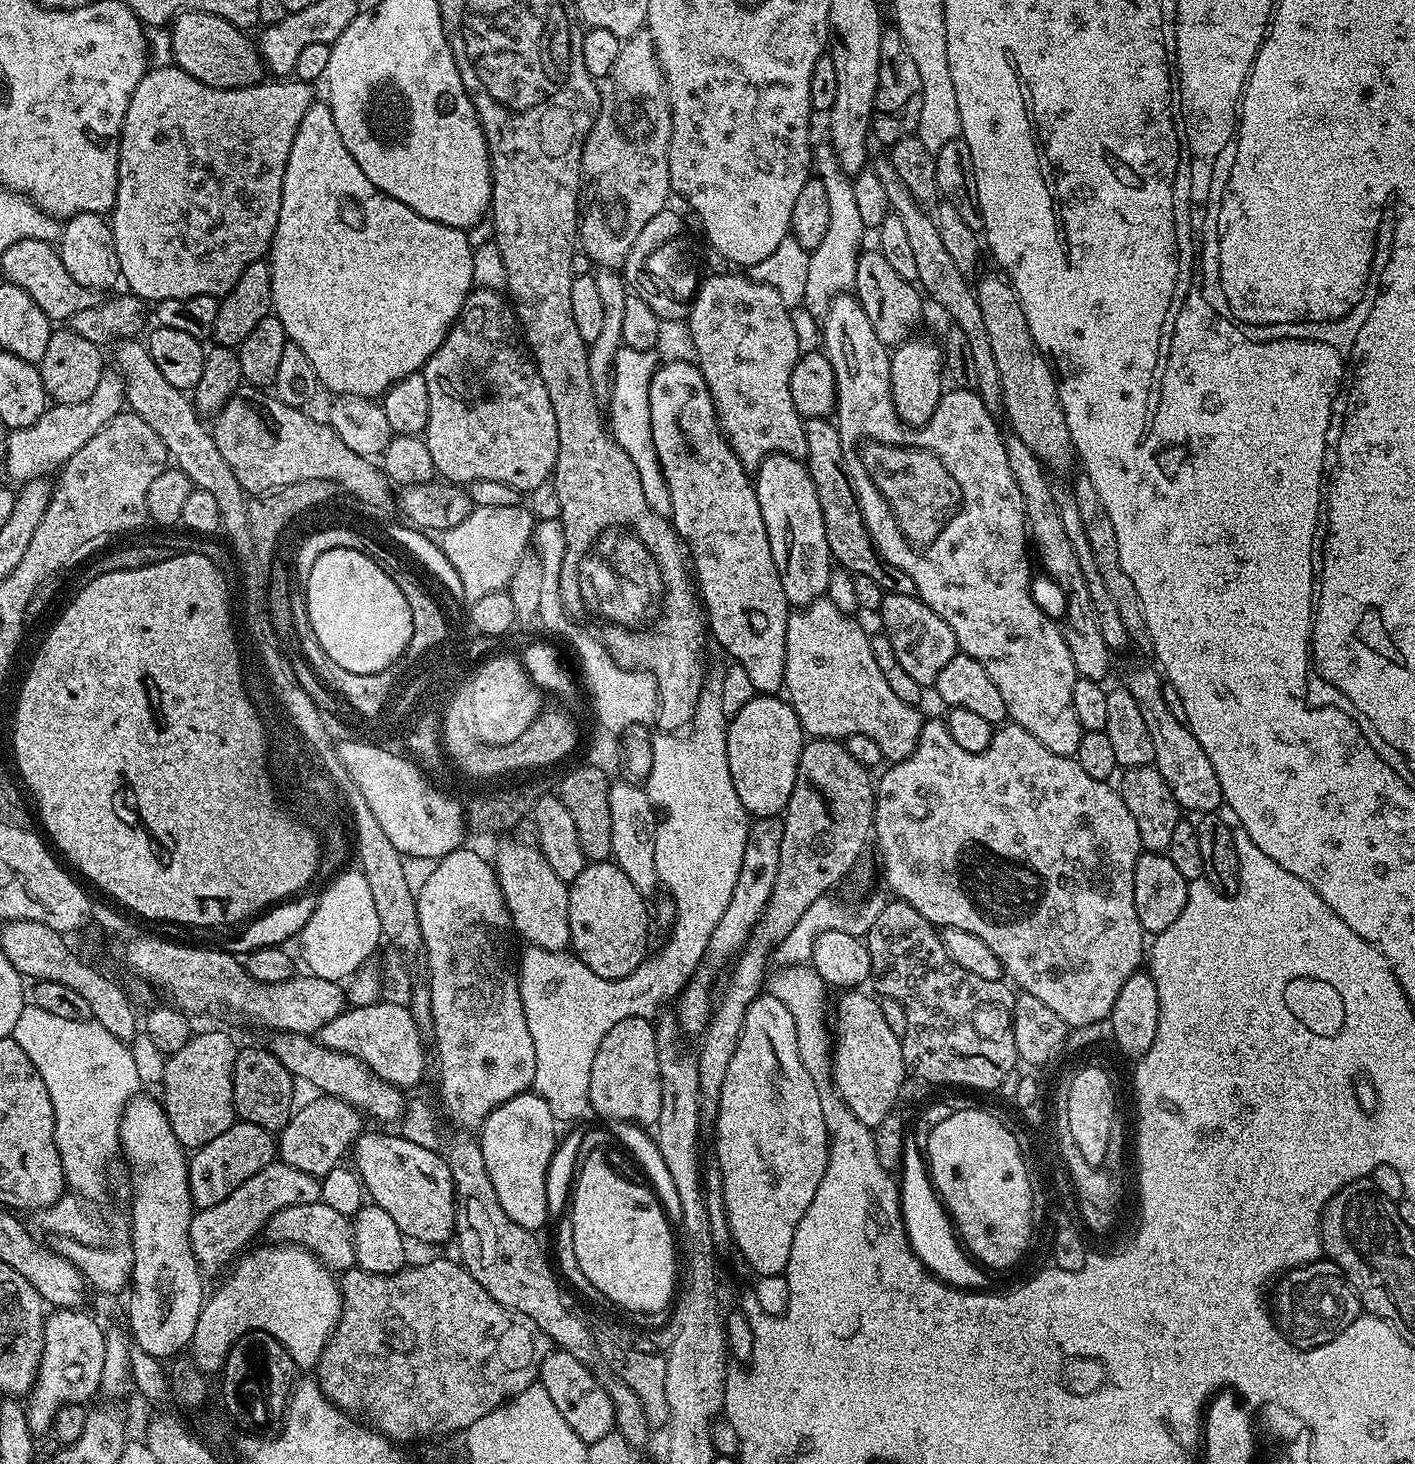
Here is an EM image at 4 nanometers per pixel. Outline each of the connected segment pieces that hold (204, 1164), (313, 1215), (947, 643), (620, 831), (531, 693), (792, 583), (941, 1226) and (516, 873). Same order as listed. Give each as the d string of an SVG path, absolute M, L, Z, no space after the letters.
M237 1122L226 1130L226 1134L218 1134L214 1142L206 1142L206 1146L195 1149L188 1161L188 1194L197 1209L218 1206L222 1198L230 1198L246 1178L254 1178L258 1170L273 1163L278 1156L278 1144L273 1133L262 1126L254 1126Z
M323 1202L286 1206L286 1210L278 1210L278 1214L268 1220L266 1236L277 1244L297 1244L299 1248L312 1252L334 1274L343 1274L356 1267L352 1220Z
M887 593L880 607L878 619L884 627L881 628L883 635L888 636L890 646L894 646L894 654L898 657L899 664L906 669L906 674L910 674L910 678L914 678L914 682L921 686L935 685L938 674L942 674L942 668L958 654L954 630L950 630L948 623L938 618L938 614L934 614L934 610L930 610L930 606L926 606L926 602L922 602L917 595Z
M616 781L609 787L610 792L610 814L611 814L611 848L613 861L619 866L623 873L630 878L630 882L638 891L645 896L651 897L651 893L658 888L657 868L654 866L654 842L656 841L656 829L658 827L658 814L652 800L649 799L647 791L643 787L636 787L630 783Z
M492 654L479 667L481 668L472 680L472 724L476 727L475 739L486 744L513 742L540 715L542 692L515 655Z
M775 452L755 469L754 483L758 510L762 510L762 522L766 522L766 534L770 538L770 554L774 554L782 578L782 590L786 590L786 598L793 609L804 608L827 593L834 567L814 478L801 457Z
M944 1120L932 1124L928 1132L915 1132L904 1141L904 1166L900 1202L904 1210L904 1225L908 1231L916 1256L923 1262L931 1275L965 1290L988 1290L995 1280L1000 1280L1011 1271L1010 1264L991 1264L968 1244L968 1236L964 1236L964 1228L960 1228L960 1220L956 1220L956 1212L952 1212L952 1204L948 1204L948 1196L944 1196L944 1188L940 1188L940 1180L936 1180L936 1168L932 1168L932 1136L936 1136L936 1128L940 1128Z
M508 840L499 846L494 867L511 914L513 931L517 931L531 947L565 951L571 945L568 884L558 878L539 847L530 842Z

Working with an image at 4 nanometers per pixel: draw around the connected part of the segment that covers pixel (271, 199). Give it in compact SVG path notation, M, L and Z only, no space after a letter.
M149 67L142 82L134 86L130 106L126 106L126 118L120 131L120 153L118 154L118 186L116 201L110 213L112 237L118 250L118 262L123 283L128 283L127 291L139 296L145 302L159 302L166 298L194 298L195 296L214 296L223 298L242 278L250 262L265 259L272 246L274 230L278 226L278 210L282 206L282 178L286 174L286 162L290 158L290 146L294 146L294 134L314 103L313 85L307 80L280 78L276 84L261 82L250 84L247 88L211 88L186 74L181 68Z

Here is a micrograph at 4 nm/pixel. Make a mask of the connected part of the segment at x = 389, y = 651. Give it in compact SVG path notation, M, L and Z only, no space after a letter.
M329 547L315 559L305 590L305 601L308 603L310 626L314 626L322 650L326 650L338 666L354 670L354 674L388 670L406 650L412 634L410 606L395 584L392 573L359 548Z

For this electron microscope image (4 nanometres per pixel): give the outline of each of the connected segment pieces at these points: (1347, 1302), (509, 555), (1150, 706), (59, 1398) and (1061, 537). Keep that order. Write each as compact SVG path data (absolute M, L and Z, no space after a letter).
M1321 1258L1301 1268L1289 1268L1278 1283L1274 1319L1280 1333L1298 1348L1317 1348L1330 1342L1361 1315L1359 1296L1333 1260Z
M520 504L489 508L473 507L466 522L458 522L458 526L446 530L439 537L440 548L446 554L446 558L450 558L450 566L458 570L465 597L469 601L486 598L488 594L507 589L518 570L518 562L533 543L533 527L532 513Z
M1155 667L1152 668L1134 669L1128 676L1126 687L1130 694L1134 694L1134 702L1138 702L1138 710L1146 722L1146 730L1150 730L1150 742L1154 742L1156 755L1155 766L1162 774L1162 778L1166 778L1166 786L1170 786L1170 794L1174 794L1174 798L1185 813L1215 813L1219 809L1216 807L1224 804L1218 774L1214 774L1214 766L1210 766L1210 758L1206 758L1206 750L1198 746L1198 738L1194 738L1188 725L1174 718L1170 706L1166 706L1165 681L1161 673Z
M57 1308L47 1313L44 1322L44 1349L36 1371L36 1383L26 1397L28 1422L39 1429L40 1416L51 1418L63 1404L84 1404L100 1392L100 1367L103 1347L88 1348L88 1320L83 1311Z
M1009 435L1004 445L1006 458L1010 462L1010 474L1014 474L1014 482L1018 482L1018 490L1022 490L1024 513L1028 519L1030 540L1034 545L1035 555L1036 552L1040 555L1041 566L1048 571L1049 578L1064 591L1064 600L1068 603L1064 608L1062 627L1066 646L1070 646L1070 658L1074 658L1076 675L1085 680L1107 681L1114 653L1106 646L1106 638L1102 638L1098 630L1094 602L1090 602L1090 590L1086 586L1082 566L1078 566L1078 554L1074 554L1074 546L1066 534L1066 529L1062 527L1058 502L1054 502L1053 481L1048 481L1049 473L1034 454L1034 450L1030 450L1026 442L1022 442L1022 438Z

